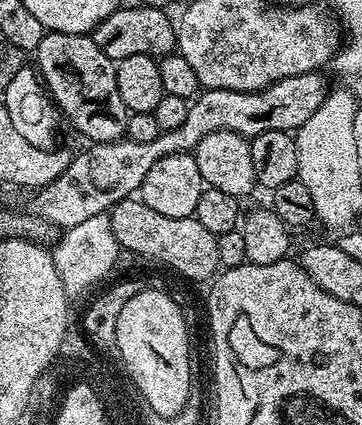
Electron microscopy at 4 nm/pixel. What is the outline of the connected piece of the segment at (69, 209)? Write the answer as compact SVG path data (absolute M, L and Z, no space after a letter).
M320 71L304 72L275 82L258 92L210 88L202 91L190 103L187 122L183 122L183 126L162 132L155 138L155 142L135 142L122 138L112 140L109 144L90 143L86 152L70 159L59 178L36 193L36 215L57 229L66 230L93 215L108 213L113 205L140 189L143 178L147 178L147 170L151 170L159 158L180 152L192 153L197 143L212 132L227 130L252 138L267 130L293 132L302 128L307 118L311 118L311 114L315 114L315 110L319 110L319 106L325 103L331 91L331 84L321 75Z

